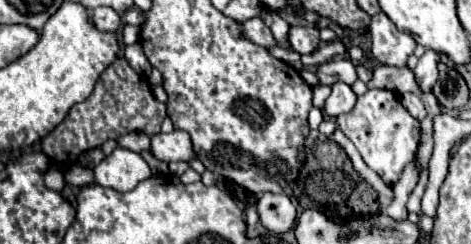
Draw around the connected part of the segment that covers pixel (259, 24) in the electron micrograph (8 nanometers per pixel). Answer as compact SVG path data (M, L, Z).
M261 18L245 20L245 22L241 22L241 28L243 28L245 38L249 38L251 42L255 42L255 44L259 44L259 46L265 46L265 48L275 48L275 46L279 46L277 40L273 38L271 30L265 26L265 22L263 22Z

